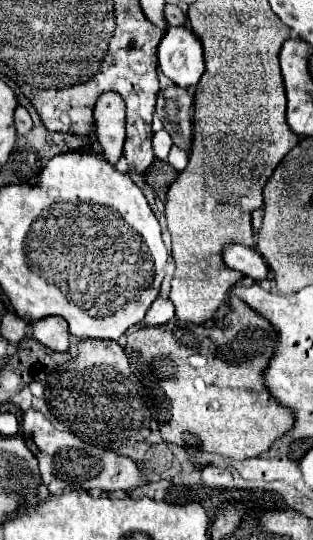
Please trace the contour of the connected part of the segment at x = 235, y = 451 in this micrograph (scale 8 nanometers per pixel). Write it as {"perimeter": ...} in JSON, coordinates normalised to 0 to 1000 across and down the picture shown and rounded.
{"perimeter":[[[735,548],[728,567],[735,578],[709,596],[601,600],[556,593],[518,604],[460,604],[428,611],[409,619],[403,659],[415,663],[428,693],[479,730],[486,774],[505,781],[511,804],[530,819],[780,852],[843,841],[882,811],[933,793],[939,774],[927,759],[875,744],[843,719],[837,689],[875,656],[888,619],[850,589],[792,570],[767,552]]]}

